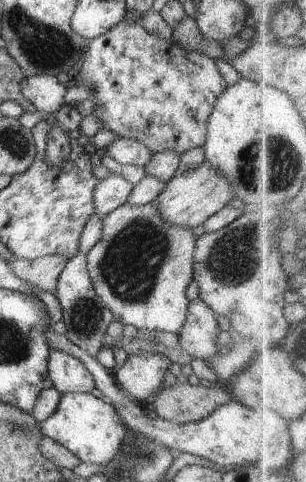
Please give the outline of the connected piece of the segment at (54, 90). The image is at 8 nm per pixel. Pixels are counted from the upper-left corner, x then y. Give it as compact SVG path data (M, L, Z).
M29 75L21 81L21 93L31 101L36 110L49 116L65 104L67 89L56 77L49 75Z

